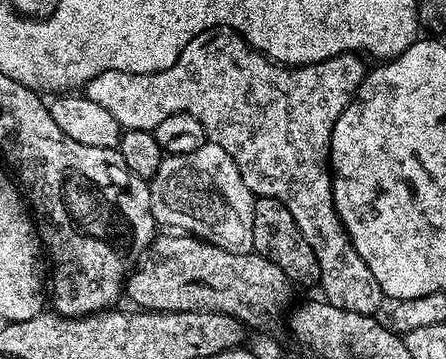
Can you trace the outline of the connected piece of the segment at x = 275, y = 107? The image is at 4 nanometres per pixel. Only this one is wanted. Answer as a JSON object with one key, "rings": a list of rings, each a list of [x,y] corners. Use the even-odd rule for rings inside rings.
{"rings":[[[216,27],[207,29],[204,33],[199,33],[193,39],[189,39],[189,43],[185,43],[185,51],[181,51],[181,55],[177,59],[177,63],[173,63],[173,67],[156,73],[101,71],[101,75],[97,75],[85,87],[85,96],[93,99],[93,103],[98,103],[101,107],[105,107],[105,111],[109,111],[109,115],[113,115],[113,119],[117,119],[117,123],[123,129],[149,129],[154,131],[157,123],[161,123],[161,119],[165,119],[169,115],[174,113],[193,115],[193,119],[199,120],[201,127],[205,127],[208,142],[212,145],[225,147],[225,151],[229,151],[229,155],[237,163],[237,167],[241,171],[241,179],[245,179],[245,187],[249,187],[256,197],[276,197],[278,201],[285,203],[285,207],[289,207],[289,215],[293,215],[293,219],[297,219],[297,227],[301,227],[301,235],[305,235],[305,239],[309,239],[309,247],[313,247],[313,255],[317,255],[317,263],[321,267],[318,288],[323,289],[322,296],[325,300],[333,307],[345,307],[345,311],[357,311],[358,313],[375,315],[380,312],[378,309],[385,304],[385,298],[377,279],[373,279],[373,271],[369,271],[369,267],[365,267],[365,259],[361,259],[361,255],[357,255],[357,251],[337,215],[335,200],[331,194],[331,175],[329,172],[331,132],[341,115],[341,111],[345,111],[348,103],[355,98],[355,92],[359,90],[359,84],[364,79],[365,68],[363,69],[363,61],[362,56],[353,53],[342,53],[333,59],[325,59],[316,65],[277,65],[264,53],[255,52],[240,33],[226,27]]]}

